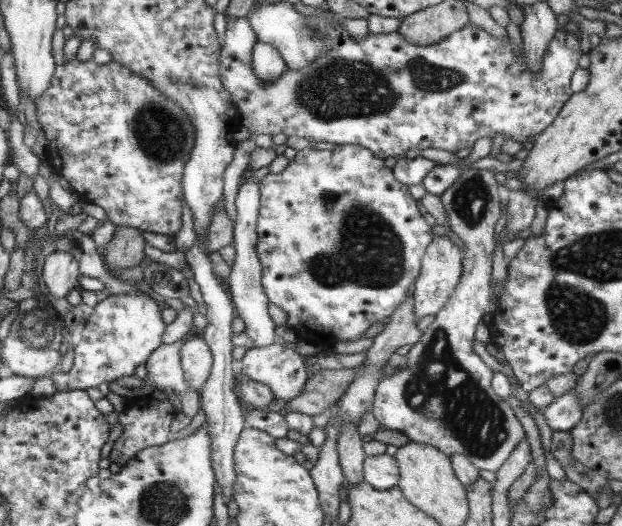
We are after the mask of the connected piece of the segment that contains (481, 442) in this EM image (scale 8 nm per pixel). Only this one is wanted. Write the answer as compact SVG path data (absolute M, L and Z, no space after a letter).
M467 168L438 195L448 229L455 233L465 246L462 253L462 277L459 278L454 293L447 298L445 305L434 315L433 321L426 327L422 336L404 355L407 368L397 371L391 377L385 377L377 385L371 410L382 429L395 430L407 437L409 442L431 445L448 457L450 453L463 454L478 470L486 469L492 472L497 471L510 457L524 435L520 421L507 401L501 400L491 390L491 371L471 349L475 323L479 323L485 313L491 315L498 309L489 307L489 281L492 281L491 259L495 239L493 227L499 219L499 195L493 175L494 173L487 169Z

